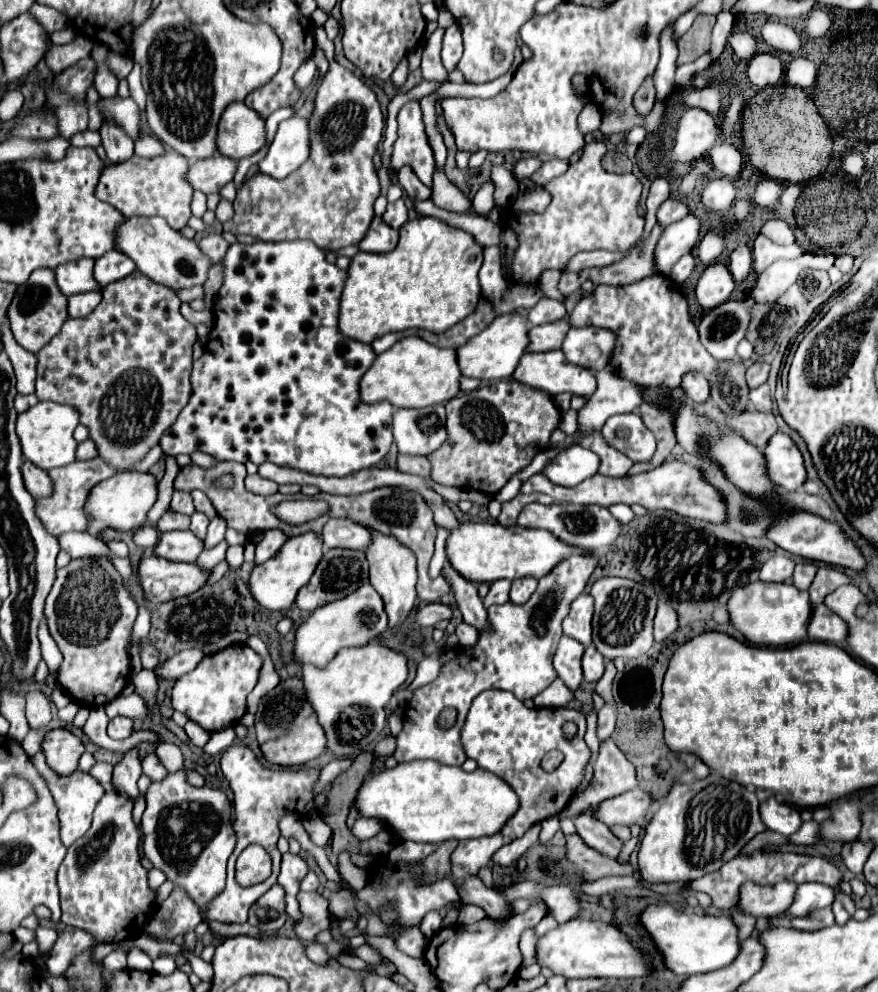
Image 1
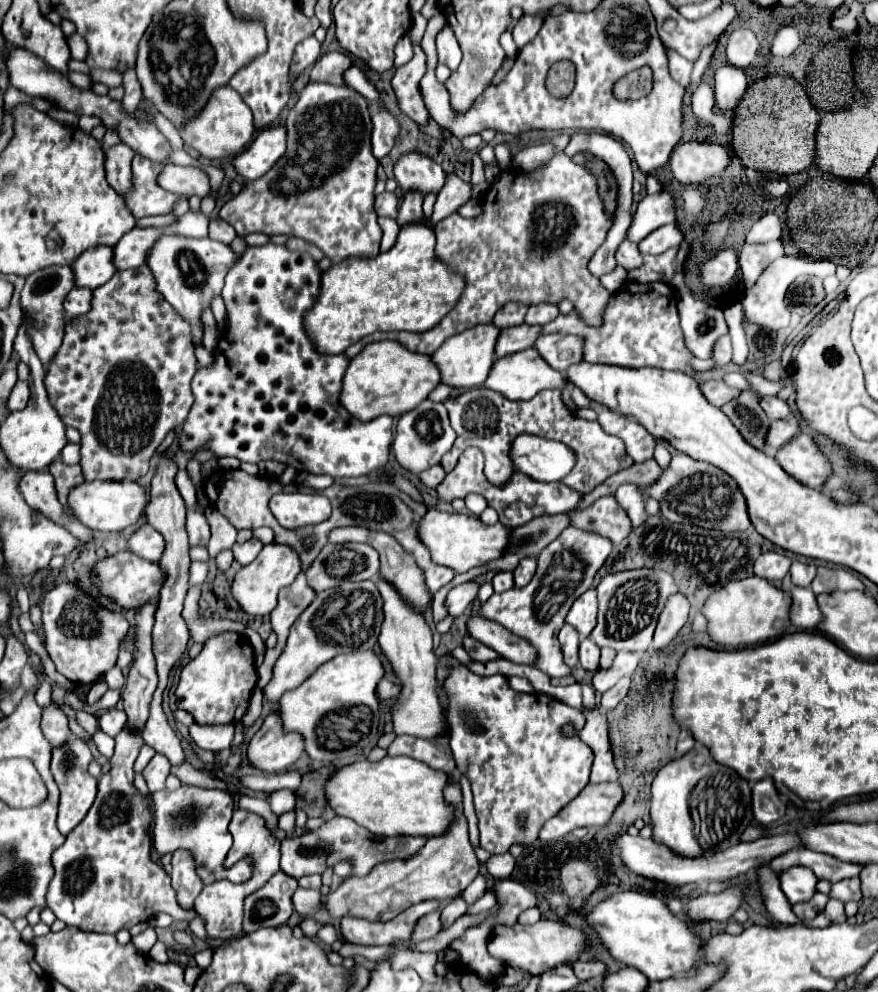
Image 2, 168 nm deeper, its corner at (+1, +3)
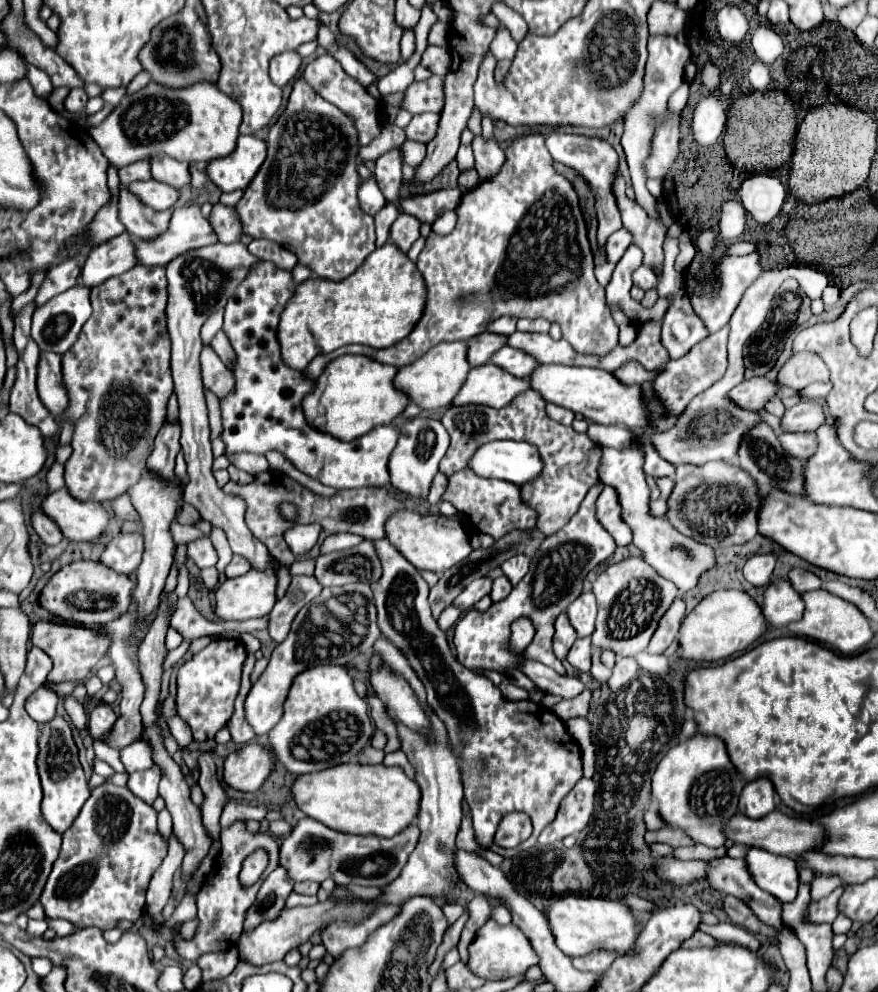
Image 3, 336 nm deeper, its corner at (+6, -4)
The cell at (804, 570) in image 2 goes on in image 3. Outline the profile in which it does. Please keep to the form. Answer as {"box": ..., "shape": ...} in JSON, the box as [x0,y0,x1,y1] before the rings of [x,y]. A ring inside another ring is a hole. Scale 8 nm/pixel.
{"box":[788,569,822,593],"shape":[[[792,569],[790,575],[788,575],[792,587],[798,591],[798,593],[804,593],[804,591],[812,591],[812,589],[820,589],[822,587],[822,581],[820,577],[816,577],[814,573],[806,571],[806,569]]]}

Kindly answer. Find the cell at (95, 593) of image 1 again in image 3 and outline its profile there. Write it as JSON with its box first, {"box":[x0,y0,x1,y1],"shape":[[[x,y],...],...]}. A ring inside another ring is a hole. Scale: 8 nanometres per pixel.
{"box":[32,621,108,683],"shape":[[[38,621],[32,627],[32,643],[40,647],[54,661],[52,671],[48,673],[48,683],[64,683],[64,681],[84,681],[96,663],[104,657],[108,639],[94,633],[94,629],[78,627],[78,625],[56,625],[50,621]]]}

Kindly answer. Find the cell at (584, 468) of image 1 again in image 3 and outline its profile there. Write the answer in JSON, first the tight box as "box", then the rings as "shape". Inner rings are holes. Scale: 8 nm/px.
{"box":[468,441,542,485],"shape":[[[490,441],[474,451],[468,469],[478,477],[504,479],[522,485],[540,475],[542,459],[538,459],[538,451],[534,451],[530,443]]]}

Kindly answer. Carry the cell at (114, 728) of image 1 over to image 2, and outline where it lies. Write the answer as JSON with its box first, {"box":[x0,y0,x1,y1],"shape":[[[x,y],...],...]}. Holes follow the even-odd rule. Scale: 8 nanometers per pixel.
{"box":[99,708,127,736],"shape":[[[111,708],[111,710],[103,712],[99,724],[101,724],[103,732],[107,732],[109,736],[117,736],[125,728],[125,722],[127,722],[125,712],[119,710],[119,708]]]}

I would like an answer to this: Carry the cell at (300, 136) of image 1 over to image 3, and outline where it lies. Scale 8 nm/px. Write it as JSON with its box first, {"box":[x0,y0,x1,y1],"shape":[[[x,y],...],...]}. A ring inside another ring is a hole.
{"box":[206,135,266,193],"shape":[[[240,135],[236,149],[220,159],[212,159],[206,165],[206,177],[222,191],[230,193],[246,189],[258,167],[266,159],[266,143],[258,137]]]}

